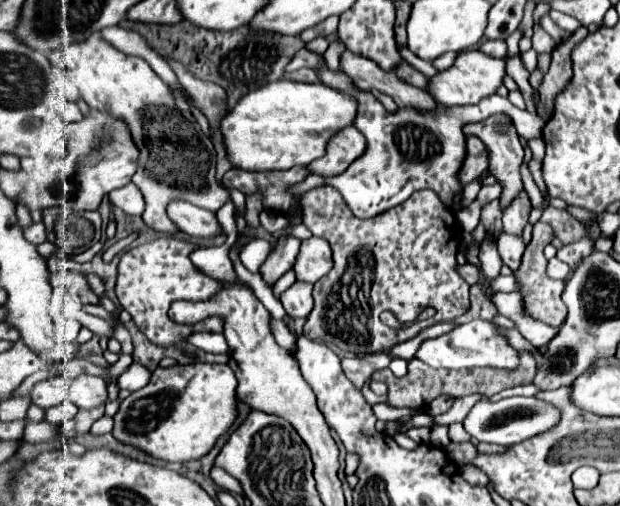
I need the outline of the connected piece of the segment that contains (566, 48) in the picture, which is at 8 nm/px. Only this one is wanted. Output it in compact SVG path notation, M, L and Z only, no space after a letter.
M582 26L578 28L566 42L558 44L552 52L552 64L550 64L550 70L546 72L540 88L538 88L538 94L542 94L540 98L544 98L550 114L554 110L554 94L558 94L572 78L572 50L578 42L582 42L586 38L588 30Z

